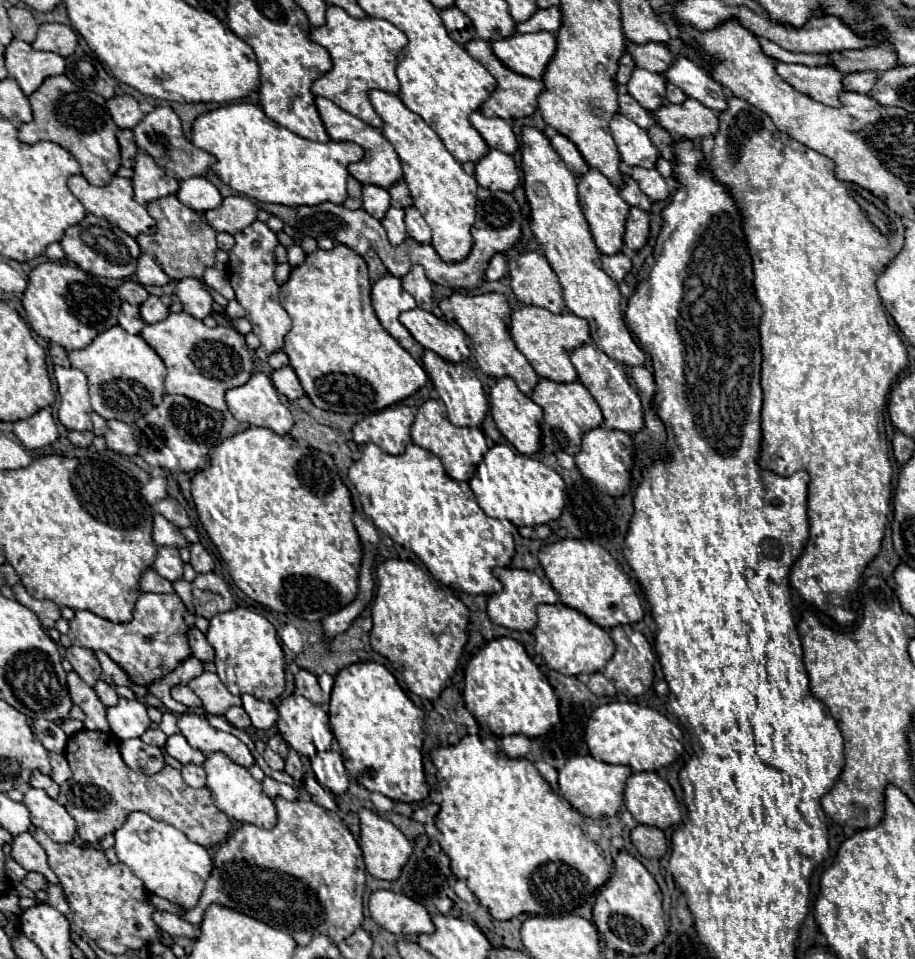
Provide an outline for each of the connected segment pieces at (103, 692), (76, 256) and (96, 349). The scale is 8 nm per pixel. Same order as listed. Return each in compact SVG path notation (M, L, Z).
M97 681L97 685L95 685L93 689L95 689L95 693L99 695L99 699L103 701L103 705L107 705L107 707L117 705L119 697L117 697L117 693L115 693L115 687L107 685L105 681Z
M87 213L77 225L69 227L61 239L61 247L73 263L77 263L81 269L101 275L101 277L111 277L111 279L125 279L131 277L137 269L137 257L141 255L141 249L137 241L127 235L123 229L111 225L107 219L99 219L91 213Z
M121 325L99 333L89 347L71 351L69 361L71 367L87 375L91 407L103 419L119 419L133 425L159 405L165 395L165 363L141 335L129 335Z

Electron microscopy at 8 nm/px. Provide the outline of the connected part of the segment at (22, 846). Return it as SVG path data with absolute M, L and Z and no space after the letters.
M21 833L13 839L11 843L11 857L25 867L27 871L37 871L41 875L45 875L45 879L49 883L59 883L57 875L51 871L49 861L45 857L45 849L29 835L29 833Z

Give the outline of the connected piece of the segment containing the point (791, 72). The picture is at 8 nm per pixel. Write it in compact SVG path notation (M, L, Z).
M775 61L777 75L789 83L799 93L829 105L829 107L843 107L839 101L843 89L843 73L833 65L823 67L807 67L807 65L787 65Z

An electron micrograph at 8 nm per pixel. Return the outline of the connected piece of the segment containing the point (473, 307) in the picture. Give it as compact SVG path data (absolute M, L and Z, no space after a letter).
M453 293L451 297L445 297L439 301L439 309L449 321L455 321L471 339L475 349L475 359L479 369L489 377L511 377L517 387L529 395L533 387L537 385L539 377L529 365L529 361L517 351L511 333L509 333L509 303L501 293L483 293L483 295L463 295Z

